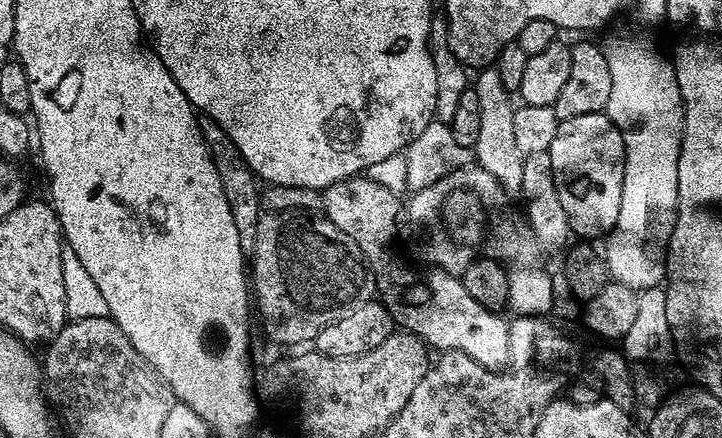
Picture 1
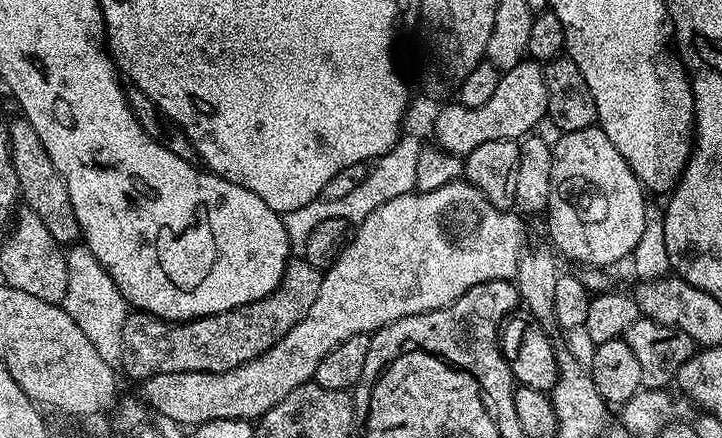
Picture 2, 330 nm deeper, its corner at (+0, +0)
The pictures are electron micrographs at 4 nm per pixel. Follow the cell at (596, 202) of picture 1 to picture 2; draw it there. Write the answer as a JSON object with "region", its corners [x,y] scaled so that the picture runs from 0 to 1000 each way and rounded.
{"region":[[[821,288],[777,306],[773,324],[765,331],[765,386],[756,477],[759,539],[766,557],[763,564],[777,587],[781,582],[787,594],[799,594],[803,607],[832,616],[841,614],[841,603],[853,603],[857,594],[868,596],[893,516],[896,468],[892,447],[895,450],[892,422],[875,395],[867,361],[861,361],[861,352],[850,342],[845,315],[839,315],[831,290]]]}

